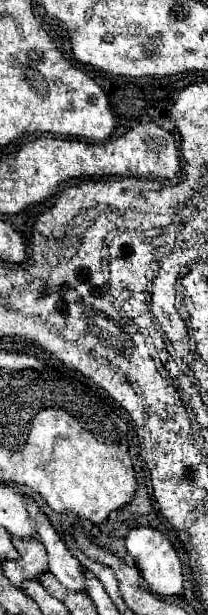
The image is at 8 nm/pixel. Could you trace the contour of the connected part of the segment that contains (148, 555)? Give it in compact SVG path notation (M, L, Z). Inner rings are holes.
M136 528L130 530L130 534L126 536L126 548L130 552L130 556L136 560L136 566L142 574L142 578L146 580L146 584L150 586L150 590L160 596L160 598L168 598L168 596L178 596L182 592L182 566L178 560L178 554L174 550L174 546L170 544L170 540L154 530L154 528Z

